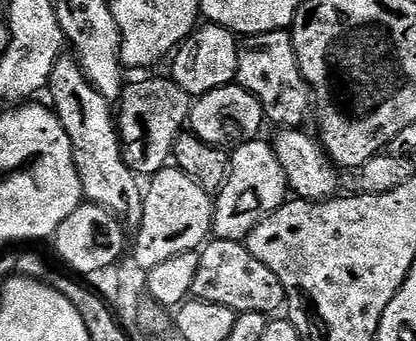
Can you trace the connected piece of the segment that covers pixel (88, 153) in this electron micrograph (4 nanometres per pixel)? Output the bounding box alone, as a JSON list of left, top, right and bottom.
[46,55,144,223]

